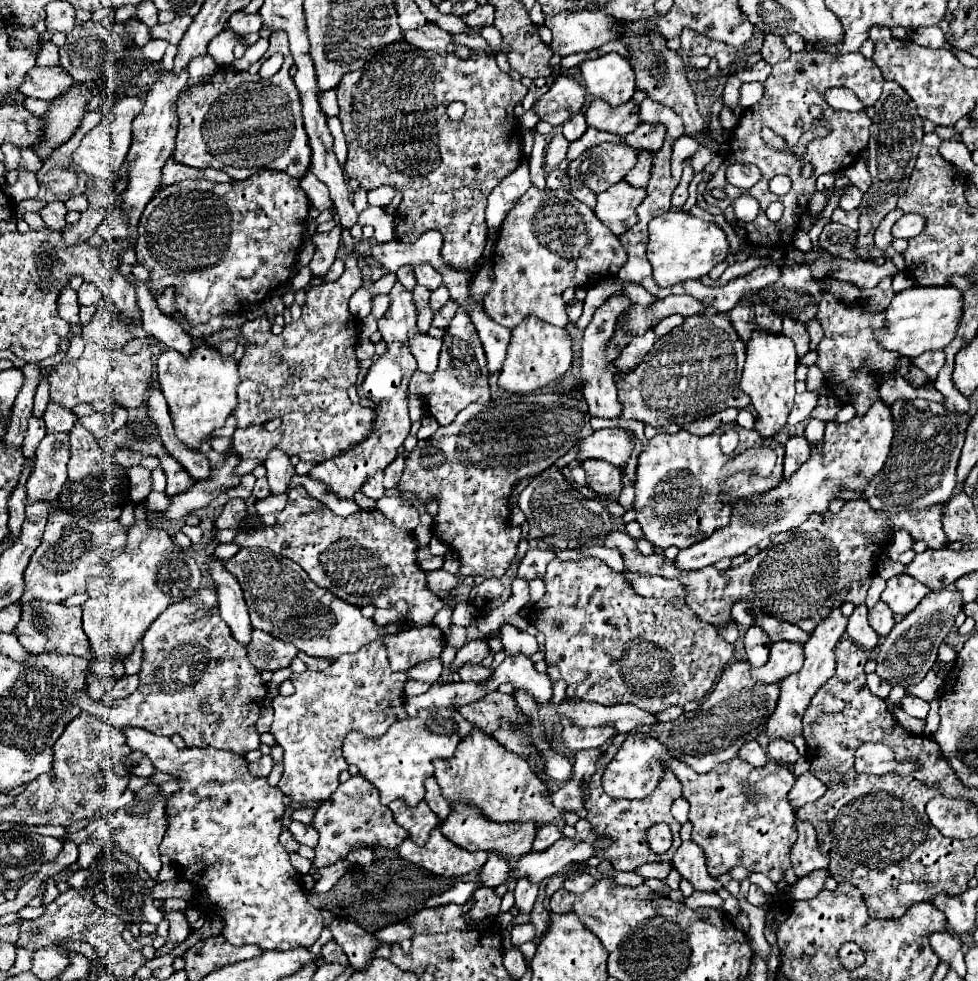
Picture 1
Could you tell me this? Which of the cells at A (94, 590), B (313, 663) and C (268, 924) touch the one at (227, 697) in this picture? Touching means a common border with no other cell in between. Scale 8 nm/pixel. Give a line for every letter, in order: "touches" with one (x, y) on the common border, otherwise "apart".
A: touches (165, 609)
B: apart
C: touches (216, 748)

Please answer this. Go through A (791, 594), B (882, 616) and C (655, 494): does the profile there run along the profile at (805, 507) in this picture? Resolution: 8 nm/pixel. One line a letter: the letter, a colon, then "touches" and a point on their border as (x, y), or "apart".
A: touches (801, 524)
B: apart
C: touches (714, 531)

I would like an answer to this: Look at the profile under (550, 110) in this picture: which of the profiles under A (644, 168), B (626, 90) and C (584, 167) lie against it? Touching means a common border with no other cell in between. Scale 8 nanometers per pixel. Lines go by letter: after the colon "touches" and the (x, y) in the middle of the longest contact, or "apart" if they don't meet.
A: apart
B: touches (585, 87)
C: apart

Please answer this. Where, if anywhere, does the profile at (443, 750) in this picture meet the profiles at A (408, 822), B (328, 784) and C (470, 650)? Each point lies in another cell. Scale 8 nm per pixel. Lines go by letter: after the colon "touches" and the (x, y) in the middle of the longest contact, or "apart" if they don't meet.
A: touches (405, 802)
B: touches (365, 735)
C: apart

